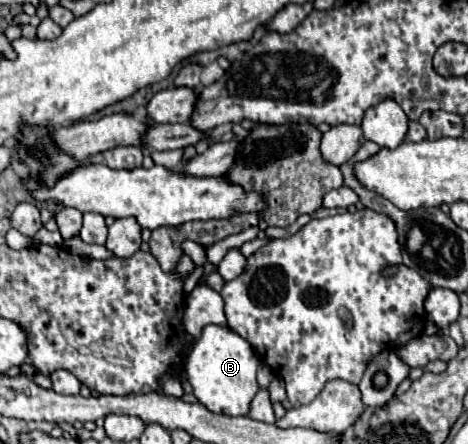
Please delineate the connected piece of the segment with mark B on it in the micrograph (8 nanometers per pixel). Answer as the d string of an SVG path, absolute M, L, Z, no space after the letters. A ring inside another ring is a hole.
M207 325L203 327L201 337L195 341L193 351L187 359L187 379L193 385L193 395L213 413L225 415L245 415L249 401L257 393L257 373L259 359L249 341L227 325Z

